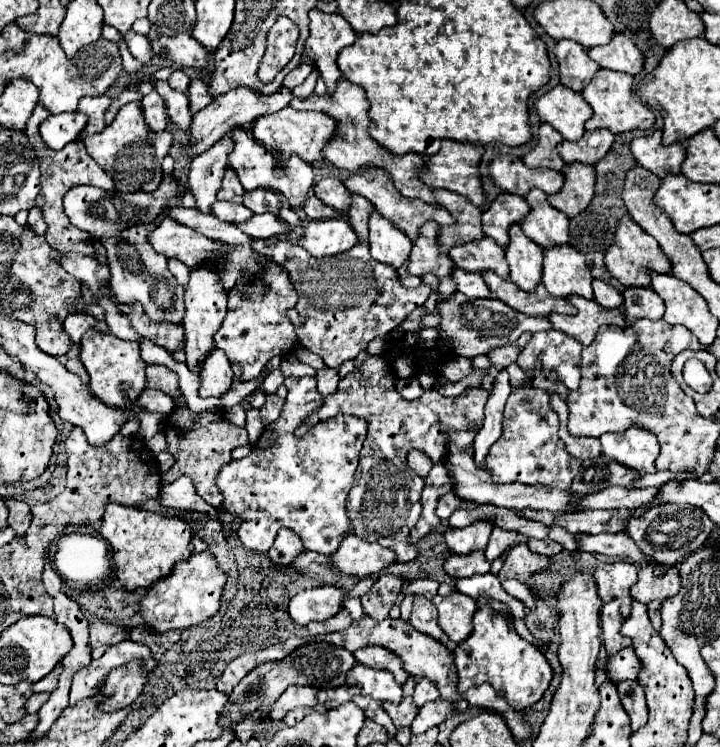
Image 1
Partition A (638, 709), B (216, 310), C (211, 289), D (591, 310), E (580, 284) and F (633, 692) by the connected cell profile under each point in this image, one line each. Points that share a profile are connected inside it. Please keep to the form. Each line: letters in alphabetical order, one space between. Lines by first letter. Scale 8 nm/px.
A F
B C
D
E

